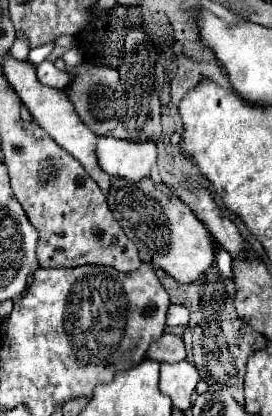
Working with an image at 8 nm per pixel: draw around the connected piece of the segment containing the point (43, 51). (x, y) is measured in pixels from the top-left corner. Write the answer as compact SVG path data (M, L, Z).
M55 41L49 43L49 45L39 45L39 47L35 47L35 49L31 49L31 53L29 53L29 61L31 61L33 65L39 65L47 55L53 53L53 49L55 49Z

